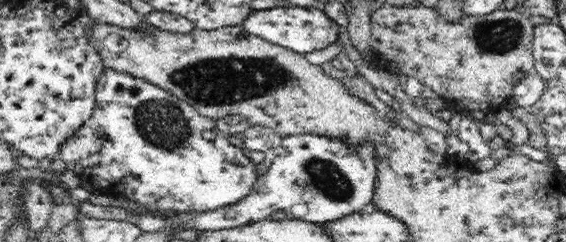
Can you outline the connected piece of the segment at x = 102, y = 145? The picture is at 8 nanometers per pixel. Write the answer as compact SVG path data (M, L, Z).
M103 65L103 67L100 67L100 73L96 75L96 81L94 81L94 99L95 103L94 109L91 111L92 115L76 129L71 138L63 142L56 157L62 159L66 163L67 169L75 171L83 182L89 184L99 194L122 195L154 210L173 210L180 215L196 215L219 209L230 203L238 203L251 191L252 184L257 179L256 172L254 171L256 164L246 157L246 154L242 152L242 147L236 148L232 146L224 136L224 133L216 126L216 121L200 115L200 112L195 107L178 99L165 89L150 83L146 79L130 75L128 72L117 71L112 67Z

